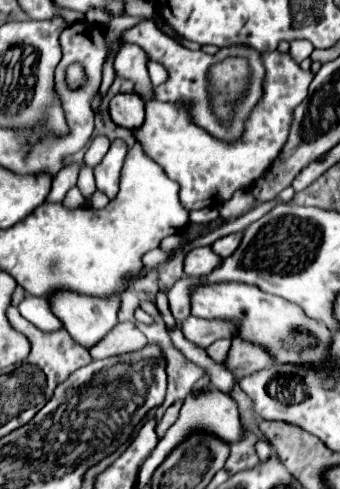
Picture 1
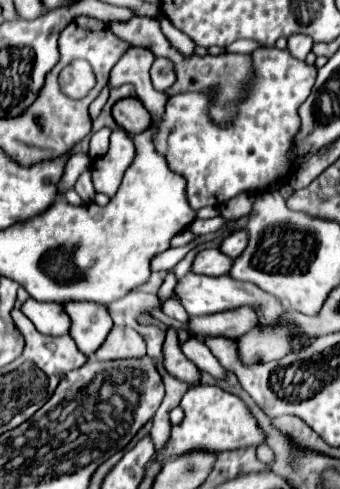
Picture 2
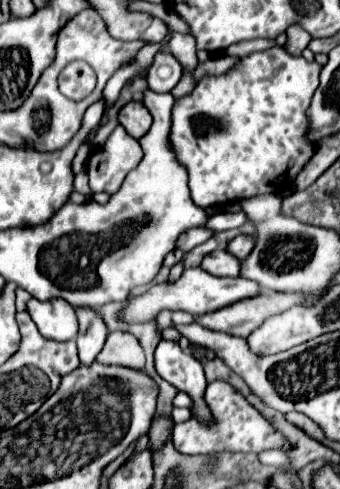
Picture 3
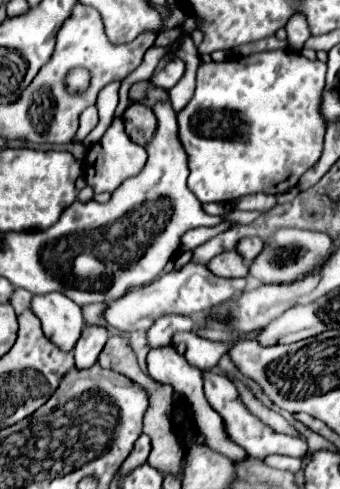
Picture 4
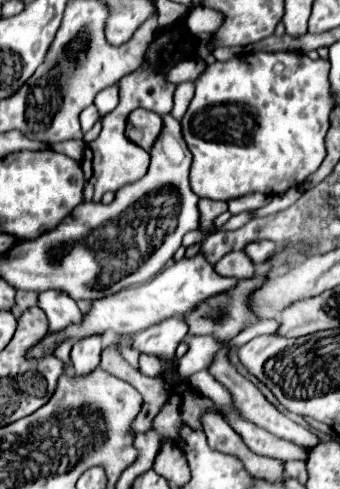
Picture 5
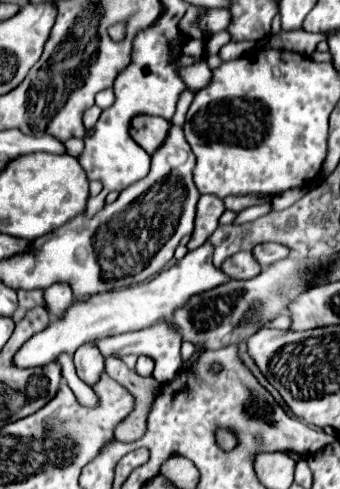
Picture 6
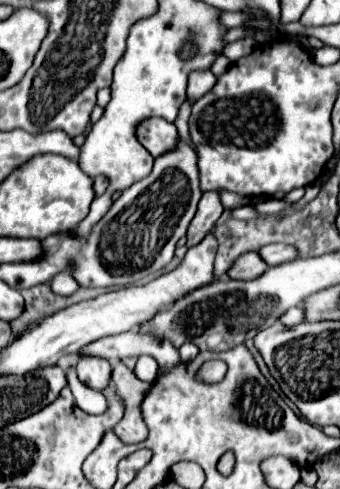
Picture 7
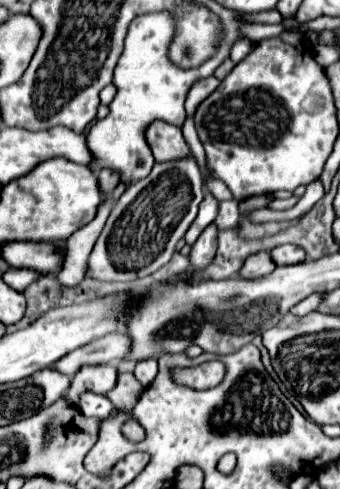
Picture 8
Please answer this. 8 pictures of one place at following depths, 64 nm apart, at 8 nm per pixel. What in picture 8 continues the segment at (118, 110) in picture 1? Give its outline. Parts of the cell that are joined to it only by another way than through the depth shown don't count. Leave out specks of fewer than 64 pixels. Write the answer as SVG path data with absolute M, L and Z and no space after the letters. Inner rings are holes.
M154 120L146 132L146 142L156 158L156 162L168 162L168 160L178 160L190 154L188 144L182 138L182 132L178 126L172 126L162 120Z

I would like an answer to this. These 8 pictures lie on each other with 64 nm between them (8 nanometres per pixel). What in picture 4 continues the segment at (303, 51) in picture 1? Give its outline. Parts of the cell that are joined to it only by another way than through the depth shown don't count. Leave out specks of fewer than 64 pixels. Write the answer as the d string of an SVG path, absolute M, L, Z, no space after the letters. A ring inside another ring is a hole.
M296 14L296 16L292 16L292 18L288 20L286 32L288 32L288 46L290 46L292 50L296 50L296 52L300 52L302 46L306 44L306 40L312 36L302 14Z

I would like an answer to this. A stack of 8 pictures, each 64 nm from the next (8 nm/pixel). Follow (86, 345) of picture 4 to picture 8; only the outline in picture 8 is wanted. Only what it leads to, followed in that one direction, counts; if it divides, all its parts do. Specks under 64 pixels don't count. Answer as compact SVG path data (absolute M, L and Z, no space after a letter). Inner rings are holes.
M108 364L80 368L80 372L76 372L72 386L66 394L68 402L78 404L78 396L86 390L96 392L96 394L108 394L116 386L116 376L118 376L118 370Z

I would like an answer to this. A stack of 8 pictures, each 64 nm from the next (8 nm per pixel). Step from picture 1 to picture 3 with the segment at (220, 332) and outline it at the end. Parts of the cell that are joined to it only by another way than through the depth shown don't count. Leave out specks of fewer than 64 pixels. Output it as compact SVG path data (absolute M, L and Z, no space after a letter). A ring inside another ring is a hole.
M264 292L256 298L240 300L222 310L208 312L208 314L196 318L196 322L214 332L228 332L232 336L246 338L268 316L284 312L284 310L300 304L300 300L302 300L302 296L296 296L296 294L280 294L280 292L266 294Z

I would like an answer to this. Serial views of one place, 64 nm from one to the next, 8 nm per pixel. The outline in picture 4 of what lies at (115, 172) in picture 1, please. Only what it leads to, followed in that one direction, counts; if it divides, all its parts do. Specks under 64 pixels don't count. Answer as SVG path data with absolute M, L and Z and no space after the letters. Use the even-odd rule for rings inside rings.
M116 118L112 126L106 130L106 134L100 138L100 142L88 150L88 156L82 160L82 170L88 186L92 186L96 194L100 194L100 192L114 192L126 178L138 174L144 168L144 164L146 164L146 150L134 146L134 142L128 140L122 120Z

